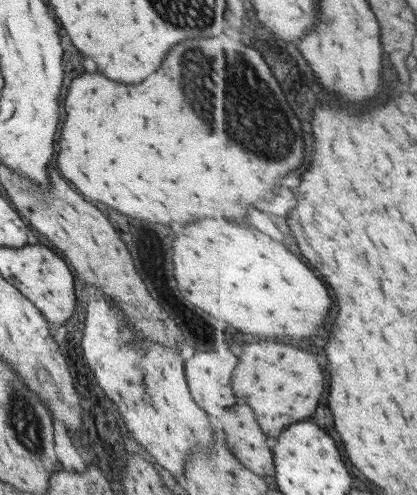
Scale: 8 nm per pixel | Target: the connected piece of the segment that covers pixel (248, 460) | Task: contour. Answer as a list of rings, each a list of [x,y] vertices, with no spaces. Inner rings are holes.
[[[236,406],[226,414],[230,449],[260,476],[276,474],[274,452],[252,406]]]

